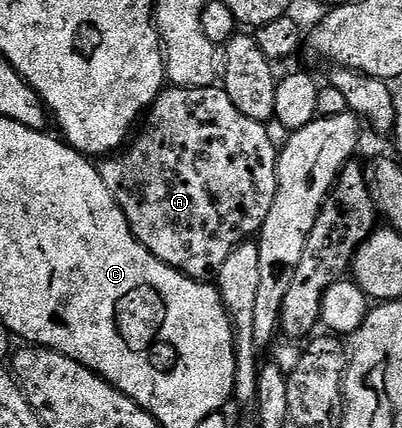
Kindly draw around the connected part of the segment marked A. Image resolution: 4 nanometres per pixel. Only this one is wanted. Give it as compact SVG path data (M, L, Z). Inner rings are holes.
M172 86L161 92L160 97L148 109L143 117L142 127L135 133L136 141L134 141L134 136L123 154L112 154L99 161L100 177L102 182L106 182L106 190L110 190L110 194L114 194L114 202L118 202L122 214L126 214L126 222L130 226L134 238L138 238L138 242L142 242L142 246L146 246L146 250L150 250L150 254L154 254L162 263L169 264L171 268L176 268L182 275L188 276L192 280L208 282L215 277L218 270L222 270L222 262L226 262L226 258L230 258L230 250L234 250L238 245L259 233L262 222L266 222L266 214L270 214L270 206L274 206L278 144L272 141L268 127L267 123L254 118L246 118L246 114L242 114L242 110L238 110L238 106L234 106L234 102L230 102L223 87L178 88Z

